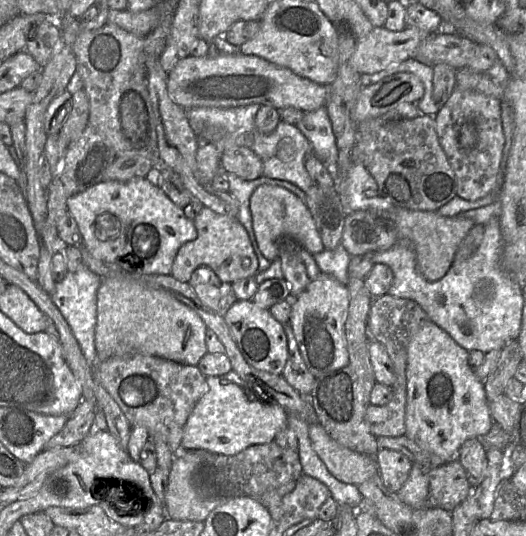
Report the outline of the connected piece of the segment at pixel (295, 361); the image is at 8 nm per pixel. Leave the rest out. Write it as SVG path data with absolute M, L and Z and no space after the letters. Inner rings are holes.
M290 323L283 324L288 342L288 358L282 375L301 396L310 395L315 382L300 354Z

